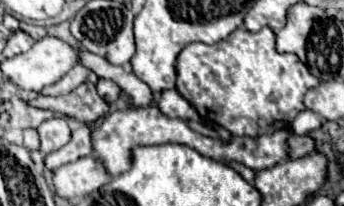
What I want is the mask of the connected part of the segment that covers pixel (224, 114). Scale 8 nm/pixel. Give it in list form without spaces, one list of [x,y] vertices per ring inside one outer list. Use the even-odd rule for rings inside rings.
[[[238,27],[232,35],[214,45],[190,43],[176,59],[176,91],[200,113],[204,121],[216,123],[228,129],[232,135],[260,137],[278,129],[288,129],[296,115],[306,109],[306,91],[318,85],[320,79],[316,79],[296,55],[276,51],[276,35],[270,27],[262,27],[256,33],[248,31],[246,27]]]

